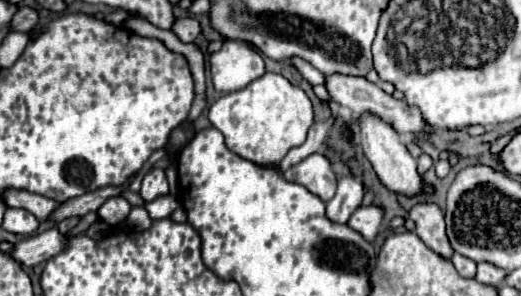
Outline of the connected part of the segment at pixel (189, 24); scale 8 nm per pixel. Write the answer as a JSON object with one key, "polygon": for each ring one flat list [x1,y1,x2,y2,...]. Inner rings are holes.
{"polygon":[[185,16,185,18,179,18,173,26,173,32,183,40,183,42,195,42,195,38,199,36,201,32,201,26,199,22,193,18,193,16]]}

